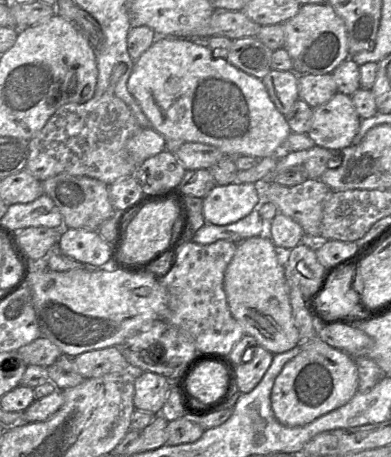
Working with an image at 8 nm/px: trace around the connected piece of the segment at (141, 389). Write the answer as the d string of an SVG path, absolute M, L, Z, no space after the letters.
M136 372L134 381L134 407L159 415L166 402L172 382L153 372Z

